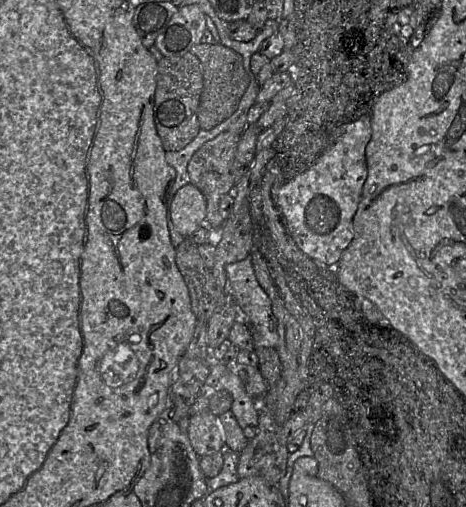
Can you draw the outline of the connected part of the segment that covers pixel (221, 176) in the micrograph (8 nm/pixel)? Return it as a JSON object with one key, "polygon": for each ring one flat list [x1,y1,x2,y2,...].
{"polygon":[[223,132,212,140,203,144,190,159,187,171,190,184,197,187,206,199,207,214,206,226,214,230,222,230,224,221,219,214,219,203,221,198,228,193,233,193,235,179,232,175,232,167,241,134]]}

